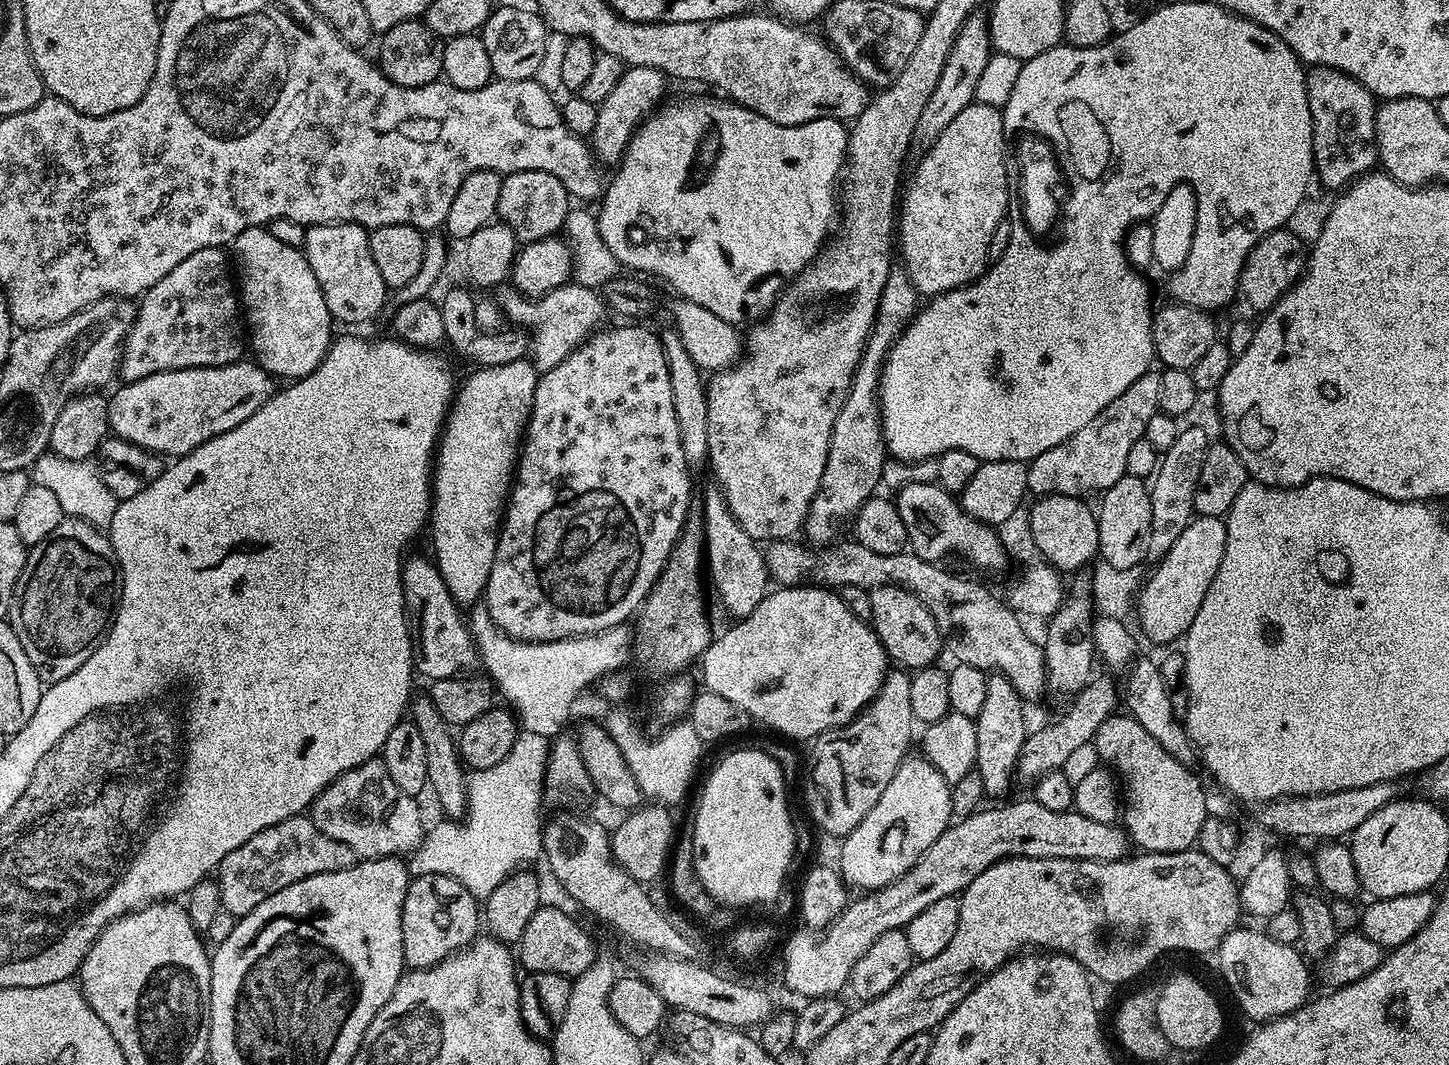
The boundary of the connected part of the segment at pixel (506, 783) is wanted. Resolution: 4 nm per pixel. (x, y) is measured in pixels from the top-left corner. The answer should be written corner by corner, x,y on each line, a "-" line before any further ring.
521,729
516,736
511,752
495,766
486,770
473,769
468,776
468,809
463,822
441,820
433,829
425,833
420,847
407,859
408,873
411,877
424,874
442,874
461,882
470,890
472,896
486,898
506,877
517,870
525,869
532,862
540,860
543,853
543,823
540,808
544,803
548,758
551,752
551,739
535,732

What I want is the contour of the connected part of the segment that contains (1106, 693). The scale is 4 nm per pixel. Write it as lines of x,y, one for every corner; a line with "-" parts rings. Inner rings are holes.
1097,675
1088,681
1076,697
1071,701
1072,706
1061,720
1048,724
1045,728
1029,731
1028,737
1020,751
1020,757
1016,763
1015,775
1029,782
1041,780
1048,772
1059,772
1063,769
1066,758
1078,750
1078,746
1086,746
1093,743
1098,726
1106,722
1121,707
1122,696
1118,691
1118,684
1111,680
1113,677

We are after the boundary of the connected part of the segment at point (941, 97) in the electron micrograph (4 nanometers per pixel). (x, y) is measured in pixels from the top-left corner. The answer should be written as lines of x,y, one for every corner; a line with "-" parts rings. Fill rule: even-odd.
983,11
970,13
966,22
962,22
962,30
958,30
958,38
954,38
954,46
950,50
950,58
946,58
946,66
942,69
942,78
938,78
938,86
934,86
934,94
922,109
922,118
918,118
918,126
914,126
911,151
923,154
934,146
934,142
966,110
966,106
974,103
978,78
982,78
982,70
986,70
988,59
993,56
992,39
988,29
988,18

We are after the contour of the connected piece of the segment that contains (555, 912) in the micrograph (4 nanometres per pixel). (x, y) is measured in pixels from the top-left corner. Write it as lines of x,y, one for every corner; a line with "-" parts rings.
541,906
538,910
534,910
526,930
522,930
522,938
518,945
519,967
528,974
549,972
575,978
583,974
597,958
598,952
592,945
587,930
570,913
548,906

